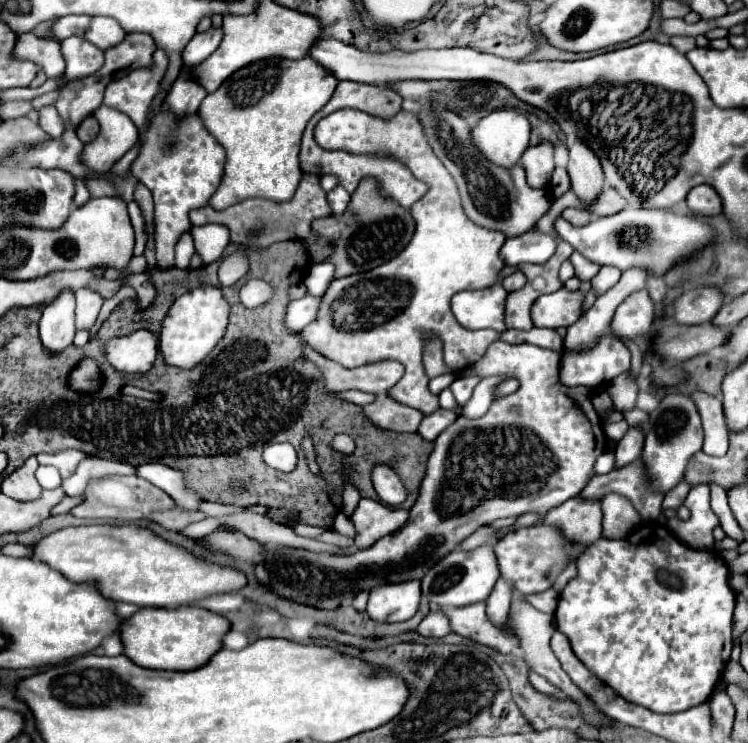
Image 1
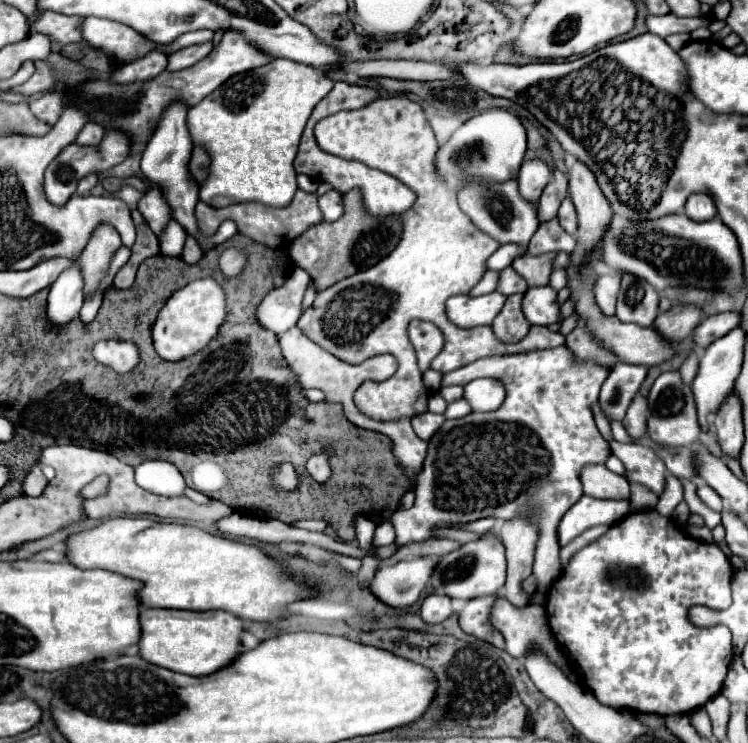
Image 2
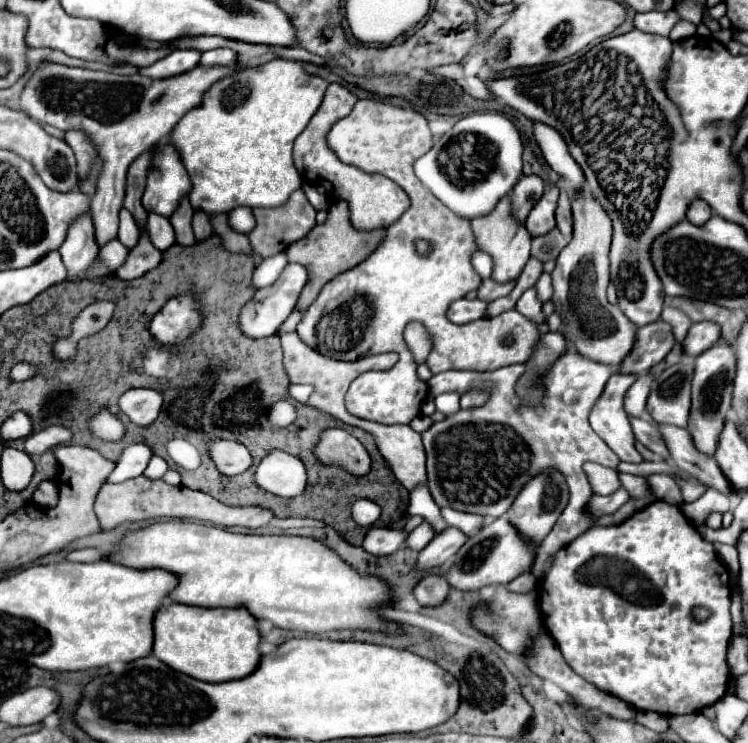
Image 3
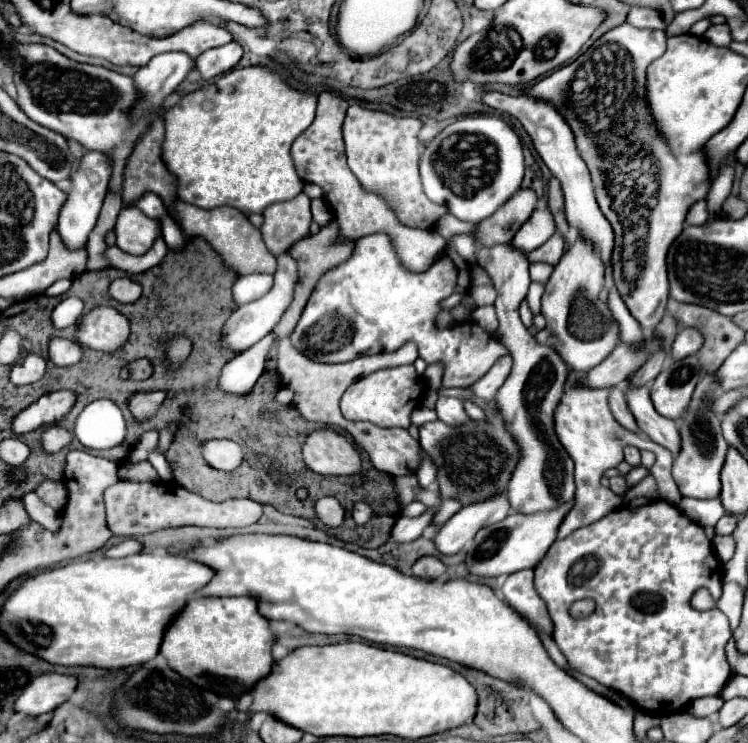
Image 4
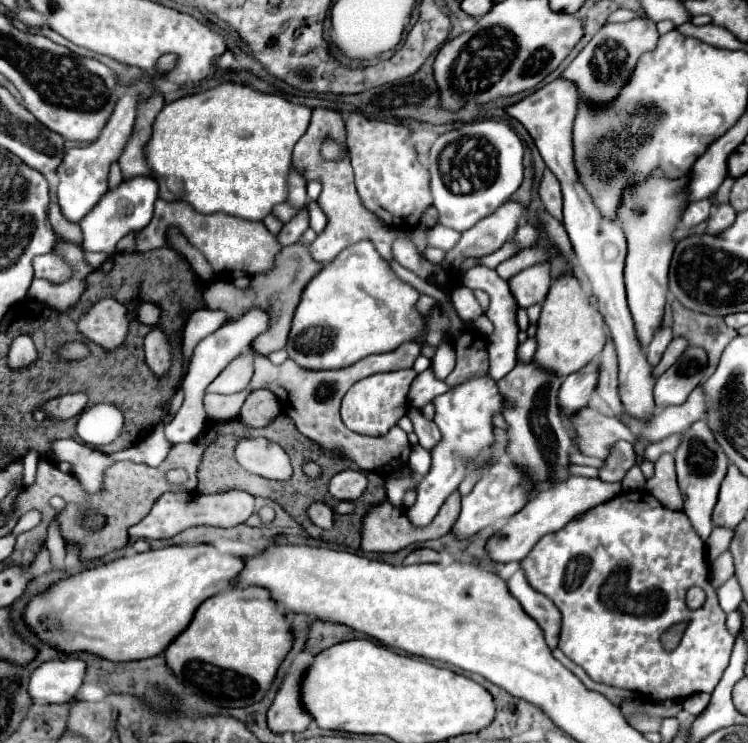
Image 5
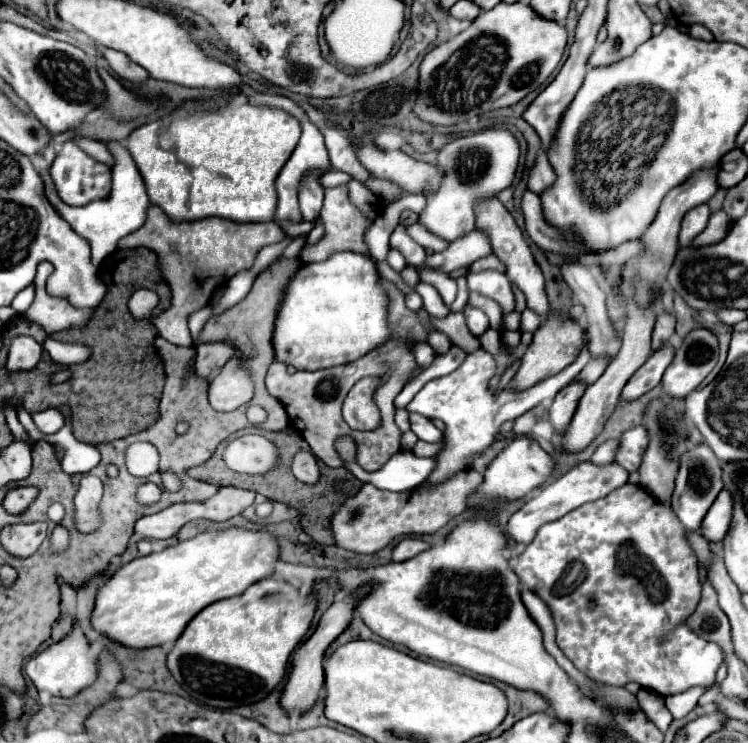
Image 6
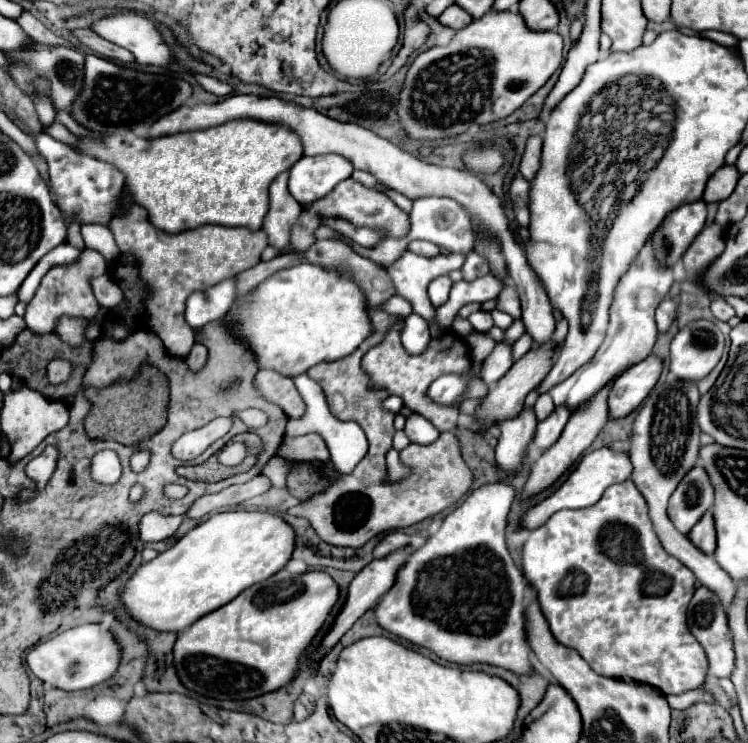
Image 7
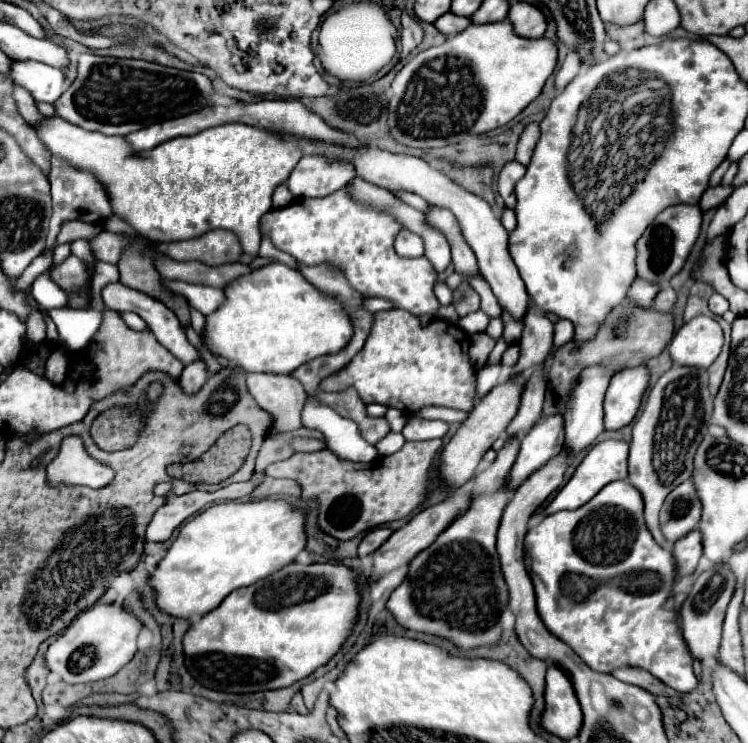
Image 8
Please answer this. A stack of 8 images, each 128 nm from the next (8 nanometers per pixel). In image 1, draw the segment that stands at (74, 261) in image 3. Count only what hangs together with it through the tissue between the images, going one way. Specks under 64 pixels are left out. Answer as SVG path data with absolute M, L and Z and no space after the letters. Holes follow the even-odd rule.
M62 292L54 304L44 308L40 320L40 340L50 354L60 354L64 348L72 346L74 334L74 294Z

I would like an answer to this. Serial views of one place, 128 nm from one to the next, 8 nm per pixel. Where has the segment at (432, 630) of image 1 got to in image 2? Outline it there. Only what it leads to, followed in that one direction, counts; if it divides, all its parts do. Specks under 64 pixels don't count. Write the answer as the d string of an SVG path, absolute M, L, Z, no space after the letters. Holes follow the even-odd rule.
M430 594L428 598L424 598L422 602L422 610L420 610L420 618L426 624L442 624L450 614L452 614L452 600L448 596L442 594Z

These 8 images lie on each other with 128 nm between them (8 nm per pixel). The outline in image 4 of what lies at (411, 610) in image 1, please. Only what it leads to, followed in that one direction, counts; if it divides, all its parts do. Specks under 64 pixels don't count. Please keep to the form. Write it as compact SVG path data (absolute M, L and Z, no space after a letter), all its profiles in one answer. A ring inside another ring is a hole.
M506 492L486 504L470 504L456 512L434 536L434 546L442 556L458 554L466 542L470 542L478 530L504 520L510 514L510 504L506 504Z

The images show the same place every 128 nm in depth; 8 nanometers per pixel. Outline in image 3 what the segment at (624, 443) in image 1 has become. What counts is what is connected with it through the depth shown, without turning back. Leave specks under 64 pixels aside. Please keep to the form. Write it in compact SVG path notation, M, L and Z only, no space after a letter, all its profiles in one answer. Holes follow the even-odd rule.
M644 374L644 376L638 376L638 380L628 388L626 400L624 400L624 408L626 408L628 416L634 416L634 418L644 416L646 398L648 398L648 390L650 390L652 380L654 378L650 374Z

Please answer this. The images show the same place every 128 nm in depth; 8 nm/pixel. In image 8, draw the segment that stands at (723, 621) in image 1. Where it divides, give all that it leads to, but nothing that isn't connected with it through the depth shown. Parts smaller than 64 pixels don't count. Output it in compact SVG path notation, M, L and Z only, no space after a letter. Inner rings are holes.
M628 480L608 484L582 508L544 516L542 522L526 534L524 562L536 588L542 622L594 672L610 674L624 666L642 668L666 686L678 692L690 692L698 686L698 678L694 676L694 658L684 642L678 612L674 608L664 608L674 594L676 562L672 552L660 548L650 536L642 512L642 496Z

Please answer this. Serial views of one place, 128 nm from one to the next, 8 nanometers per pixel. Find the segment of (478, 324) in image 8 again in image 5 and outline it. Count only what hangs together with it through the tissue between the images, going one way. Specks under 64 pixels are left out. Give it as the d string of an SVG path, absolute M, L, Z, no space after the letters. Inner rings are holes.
M458 286L458 288L452 290L452 302L454 302L454 308L456 308L458 316L468 324L472 324L482 314L482 308L480 308L478 300L474 298L472 290L466 288L466 286Z

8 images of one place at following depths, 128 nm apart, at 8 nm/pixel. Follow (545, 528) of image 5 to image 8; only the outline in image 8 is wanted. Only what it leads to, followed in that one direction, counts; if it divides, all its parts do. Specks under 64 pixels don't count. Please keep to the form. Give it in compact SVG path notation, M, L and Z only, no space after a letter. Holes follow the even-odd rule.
M606 440L596 444L594 448L590 448L590 452L584 456L584 460L580 462L580 466L576 468L574 476L568 480L568 484L556 494L556 498L546 506L544 514L554 514L560 510L576 510L580 506L584 506L588 500L592 500L606 484L614 482L614 480L624 480L628 476L628 468L626 468L626 460L628 460L628 444L622 440Z

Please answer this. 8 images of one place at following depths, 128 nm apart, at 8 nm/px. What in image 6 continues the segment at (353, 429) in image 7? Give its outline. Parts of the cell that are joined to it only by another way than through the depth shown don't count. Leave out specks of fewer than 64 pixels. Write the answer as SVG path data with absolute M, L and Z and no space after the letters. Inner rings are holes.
M346 436L336 444L338 454L344 458L344 468L348 468L359 481L371 483L381 490L410 492L410 488L414 490L414 484L418 488L426 480L430 468L434 466L434 458L420 458L402 450L398 456L392 456L380 470L366 472L354 462L354 444L346 440L350 438Z

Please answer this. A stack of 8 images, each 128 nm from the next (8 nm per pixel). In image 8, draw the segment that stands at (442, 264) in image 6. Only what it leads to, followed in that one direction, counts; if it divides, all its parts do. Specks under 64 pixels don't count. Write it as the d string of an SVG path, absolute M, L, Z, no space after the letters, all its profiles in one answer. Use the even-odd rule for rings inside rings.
M346 186L324 198L302 198L292 202L286 208L270 210L268 214L262 216L262 222L260 222L262 234L270 236L270 240L278 250L294 256L296 260L302 260L304 264L322 264L322 262L338 264L340 268L346 268L346 278L350 280L350 284L354 284L354 288L358 288L358 292L366 292L366 296L370 298L374 296L388 298L396 306L412 312L414 316L420 316L420 314L434 316L436 310L440 308L432 292L438 272L434 270L428 258L404 258L396 254L394 238L402 228L404 226L390 212L384 212L384 210L378 212L372 206L358 204Z

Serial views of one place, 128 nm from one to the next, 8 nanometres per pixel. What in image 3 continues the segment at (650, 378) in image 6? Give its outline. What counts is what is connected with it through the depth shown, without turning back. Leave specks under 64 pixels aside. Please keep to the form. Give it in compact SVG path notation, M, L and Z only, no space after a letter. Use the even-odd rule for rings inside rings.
M696 322L688 330L688 336L684 340L684 352L690 356L698 356L710 346L714 346L720 338L720 326L714 322Z

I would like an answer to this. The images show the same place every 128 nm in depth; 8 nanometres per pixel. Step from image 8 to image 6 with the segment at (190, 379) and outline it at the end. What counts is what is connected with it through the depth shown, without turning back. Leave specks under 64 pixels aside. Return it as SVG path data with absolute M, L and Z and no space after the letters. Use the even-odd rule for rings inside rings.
M206 342L196 346L194 372L200 378L210 378L216 370L220 370L230 358L234 358L236 348L232 342Z

